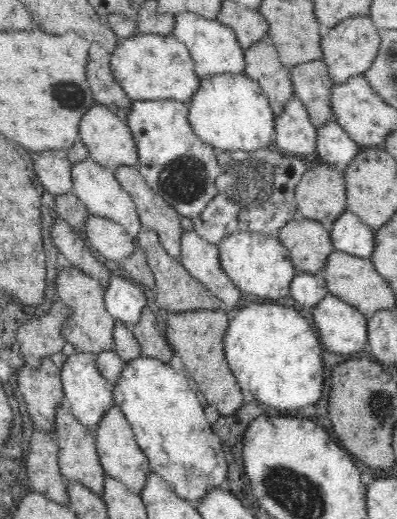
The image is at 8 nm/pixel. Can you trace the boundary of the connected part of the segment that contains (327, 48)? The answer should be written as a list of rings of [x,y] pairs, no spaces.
[[[351,16],[342,19],[332,28],[323,29],[319,36],[322,48],[322,60],[327,65],[330,79],[336,83],[346,83],[351,76],[363,74],[378,55],[380,29],[374,25],[370,17]]]

